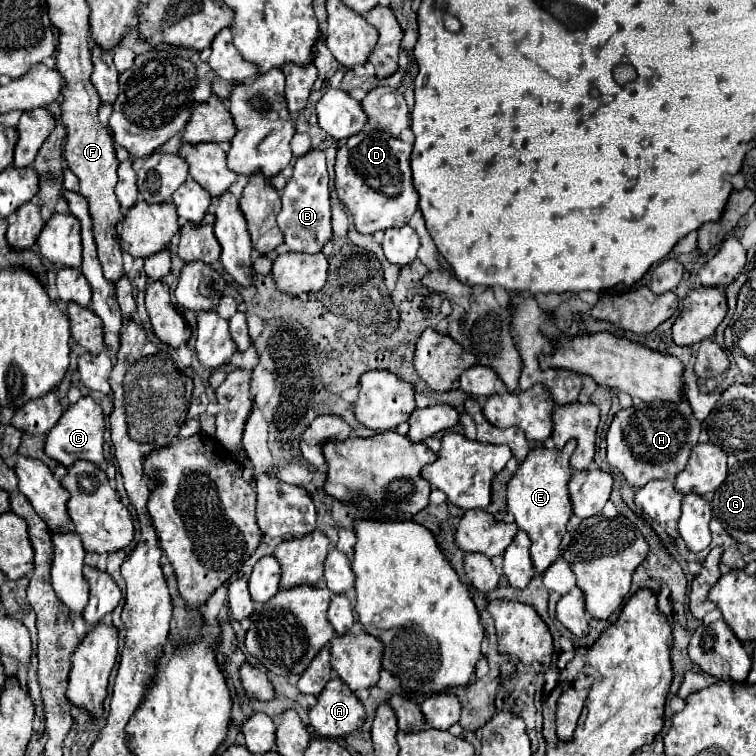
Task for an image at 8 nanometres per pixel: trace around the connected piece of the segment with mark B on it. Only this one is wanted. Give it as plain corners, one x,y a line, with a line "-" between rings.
312,149
308,155
300,157
294,163
294,175
280,191
280,197
282,197
282,211
278,219
288,249
302,253
320,253
326,241
332,239
328,171
326,171
326,157
322,151

